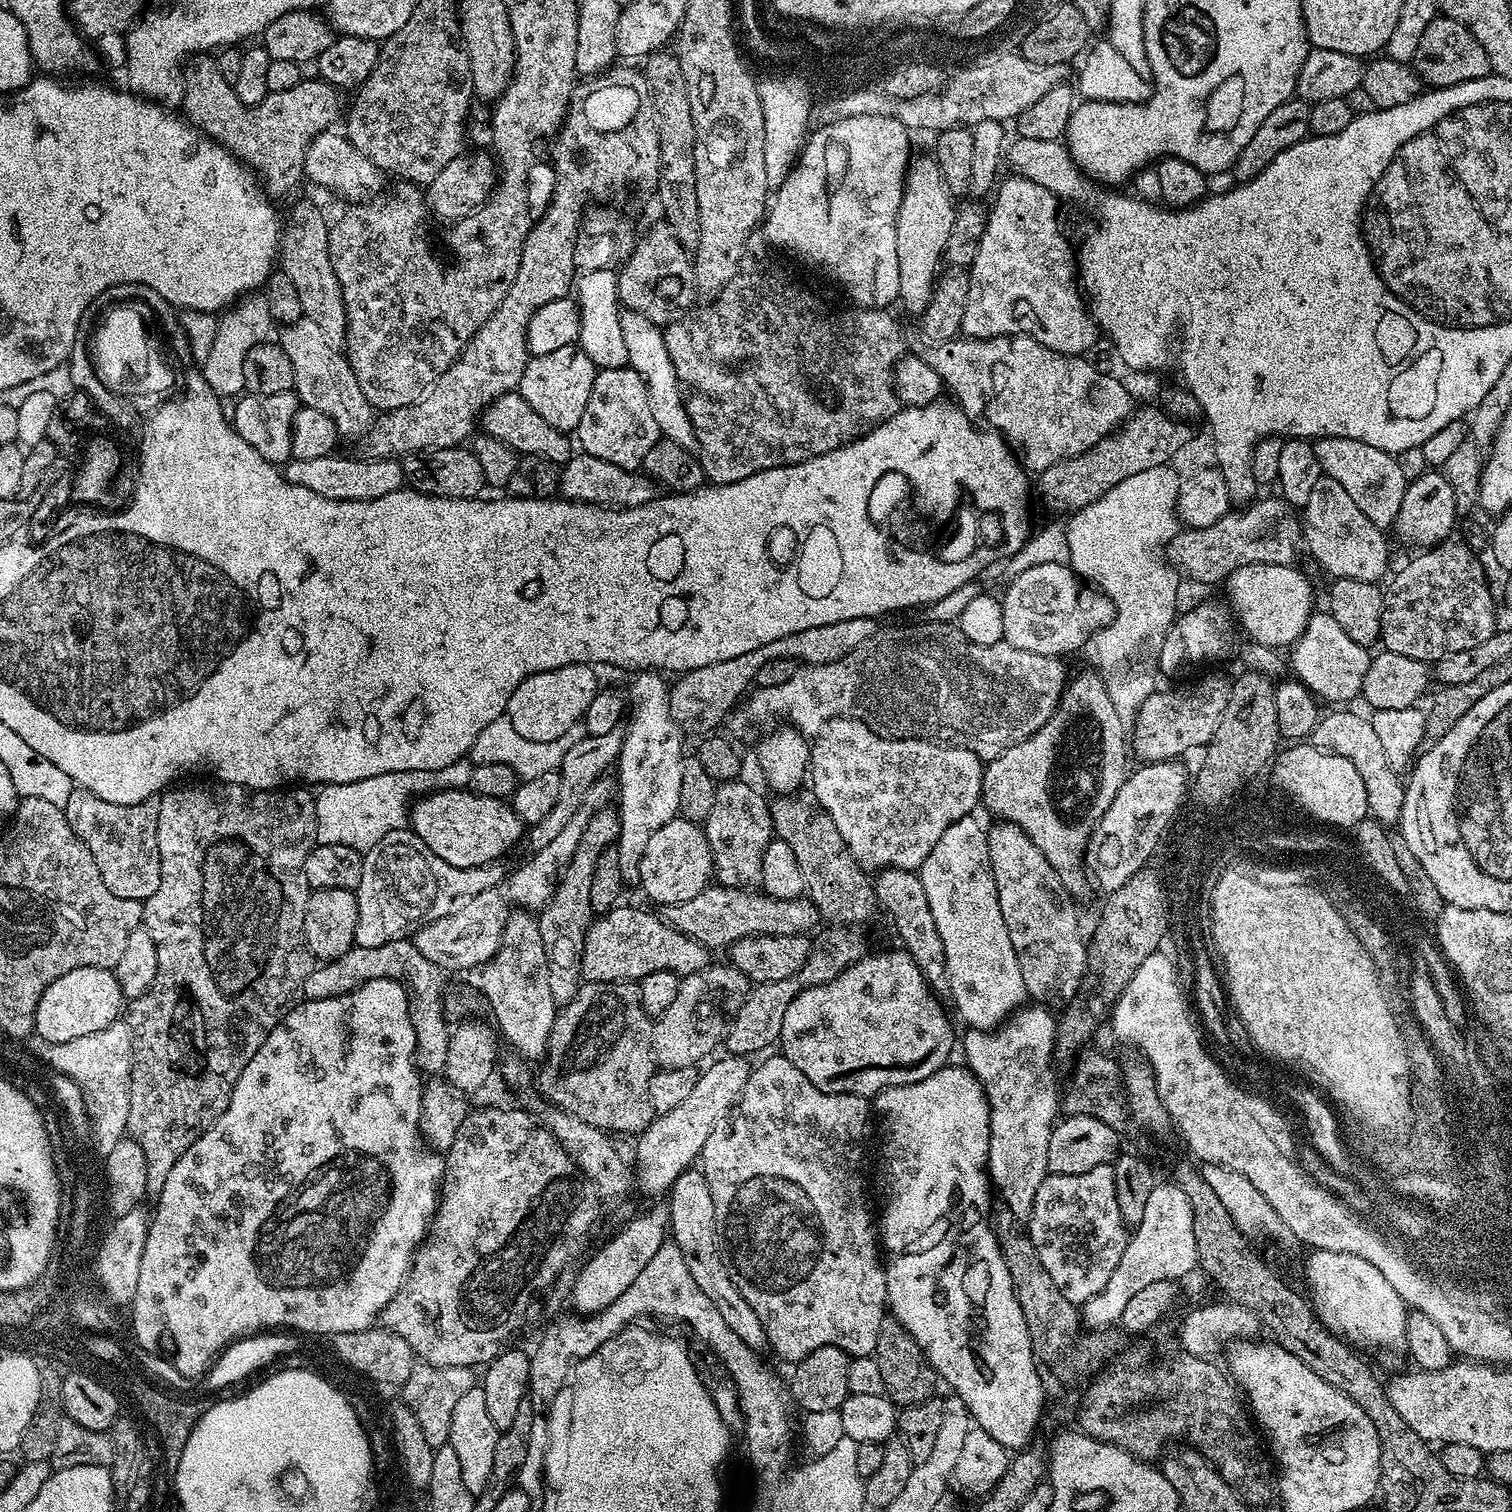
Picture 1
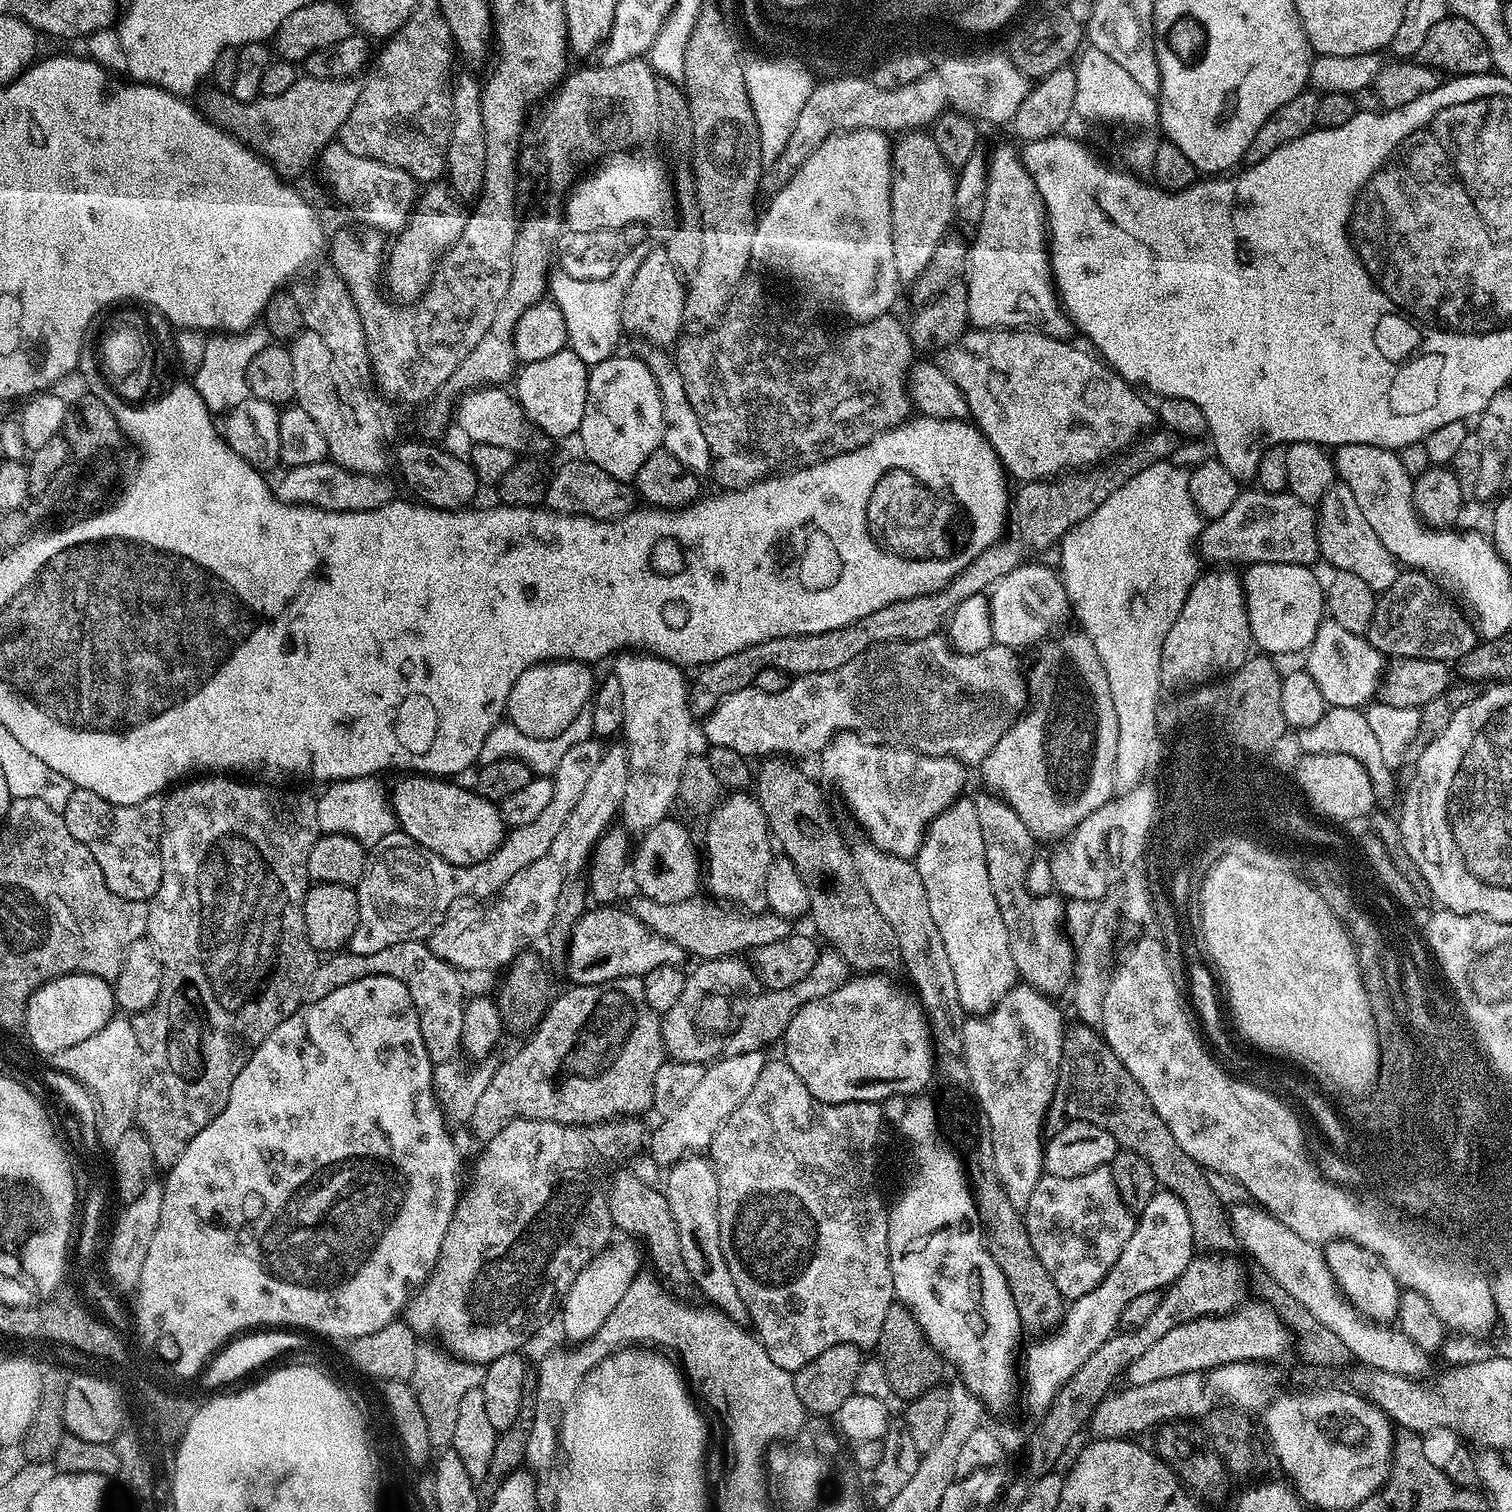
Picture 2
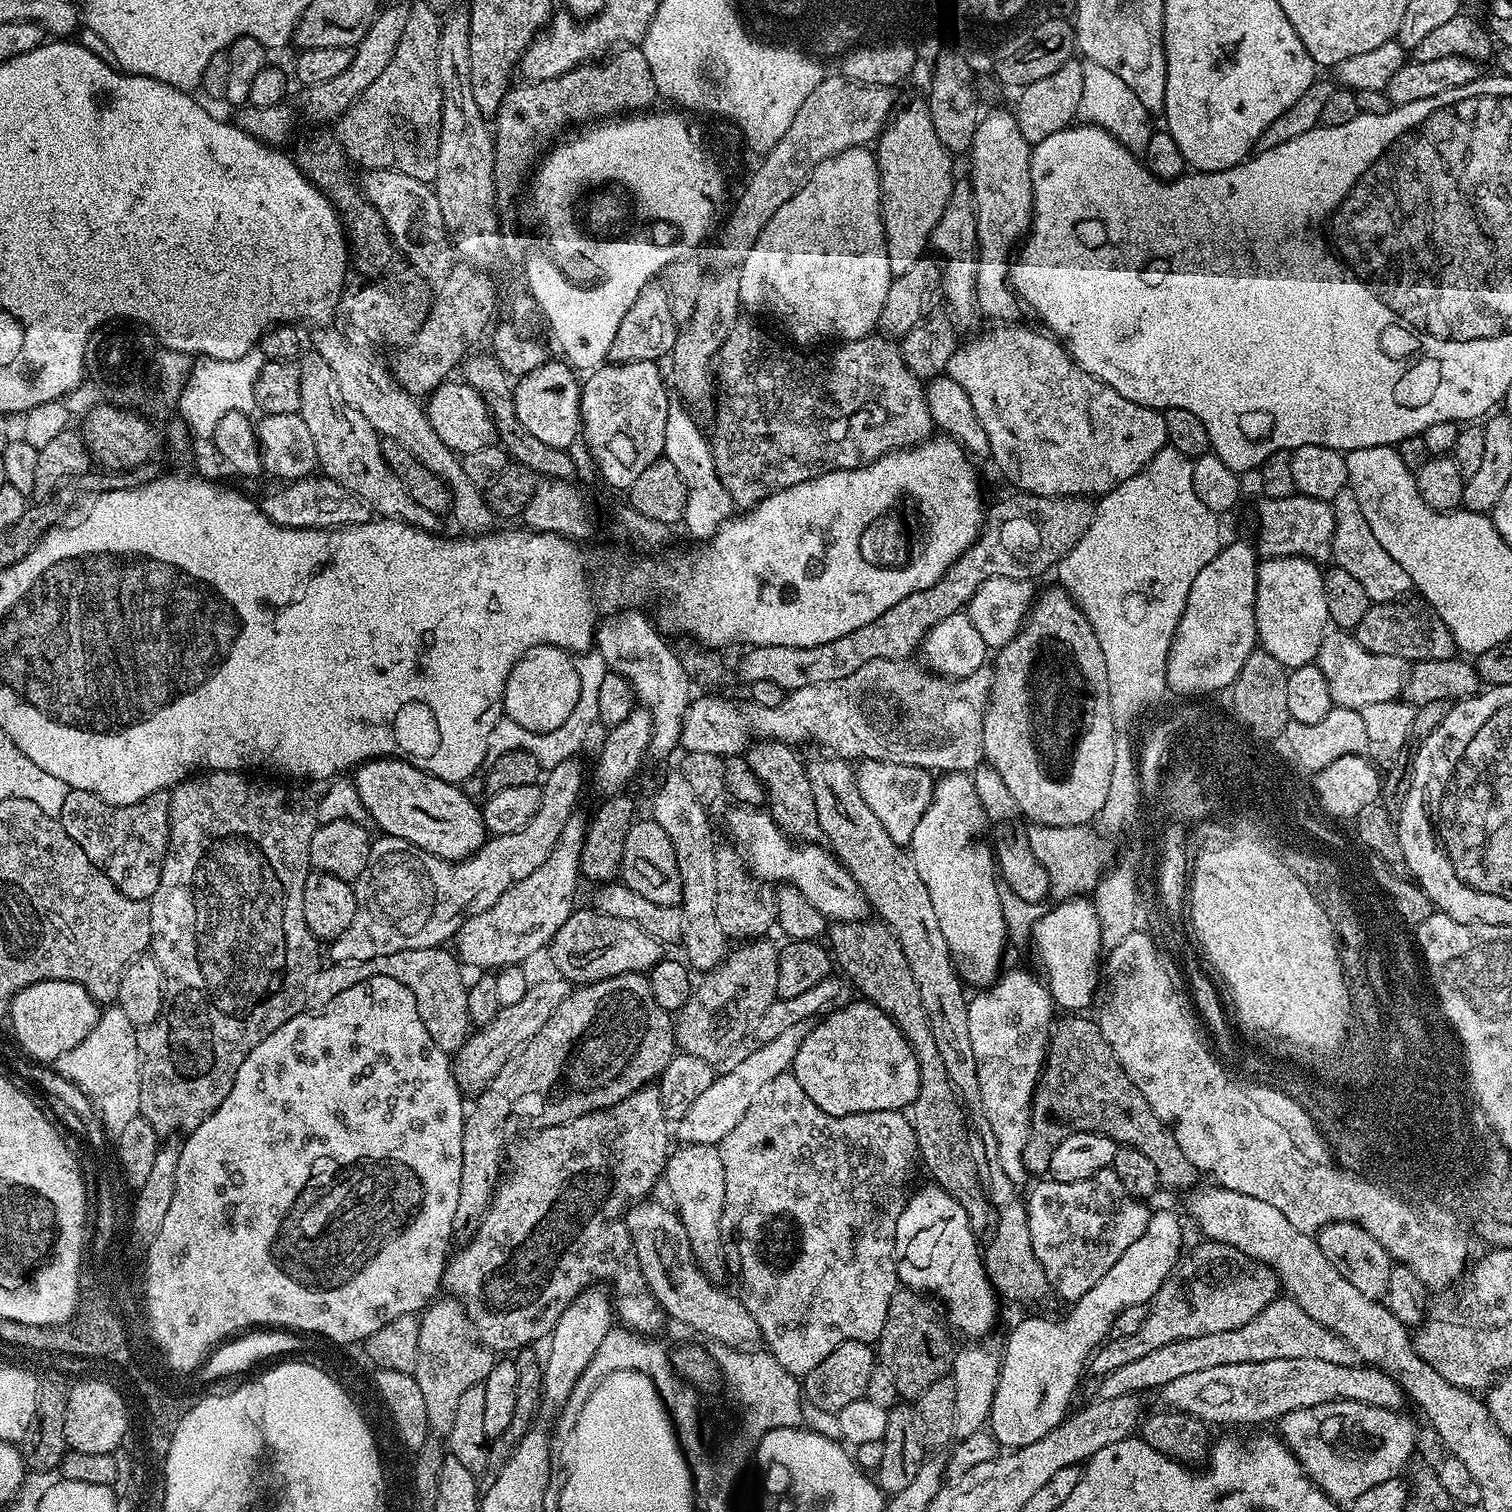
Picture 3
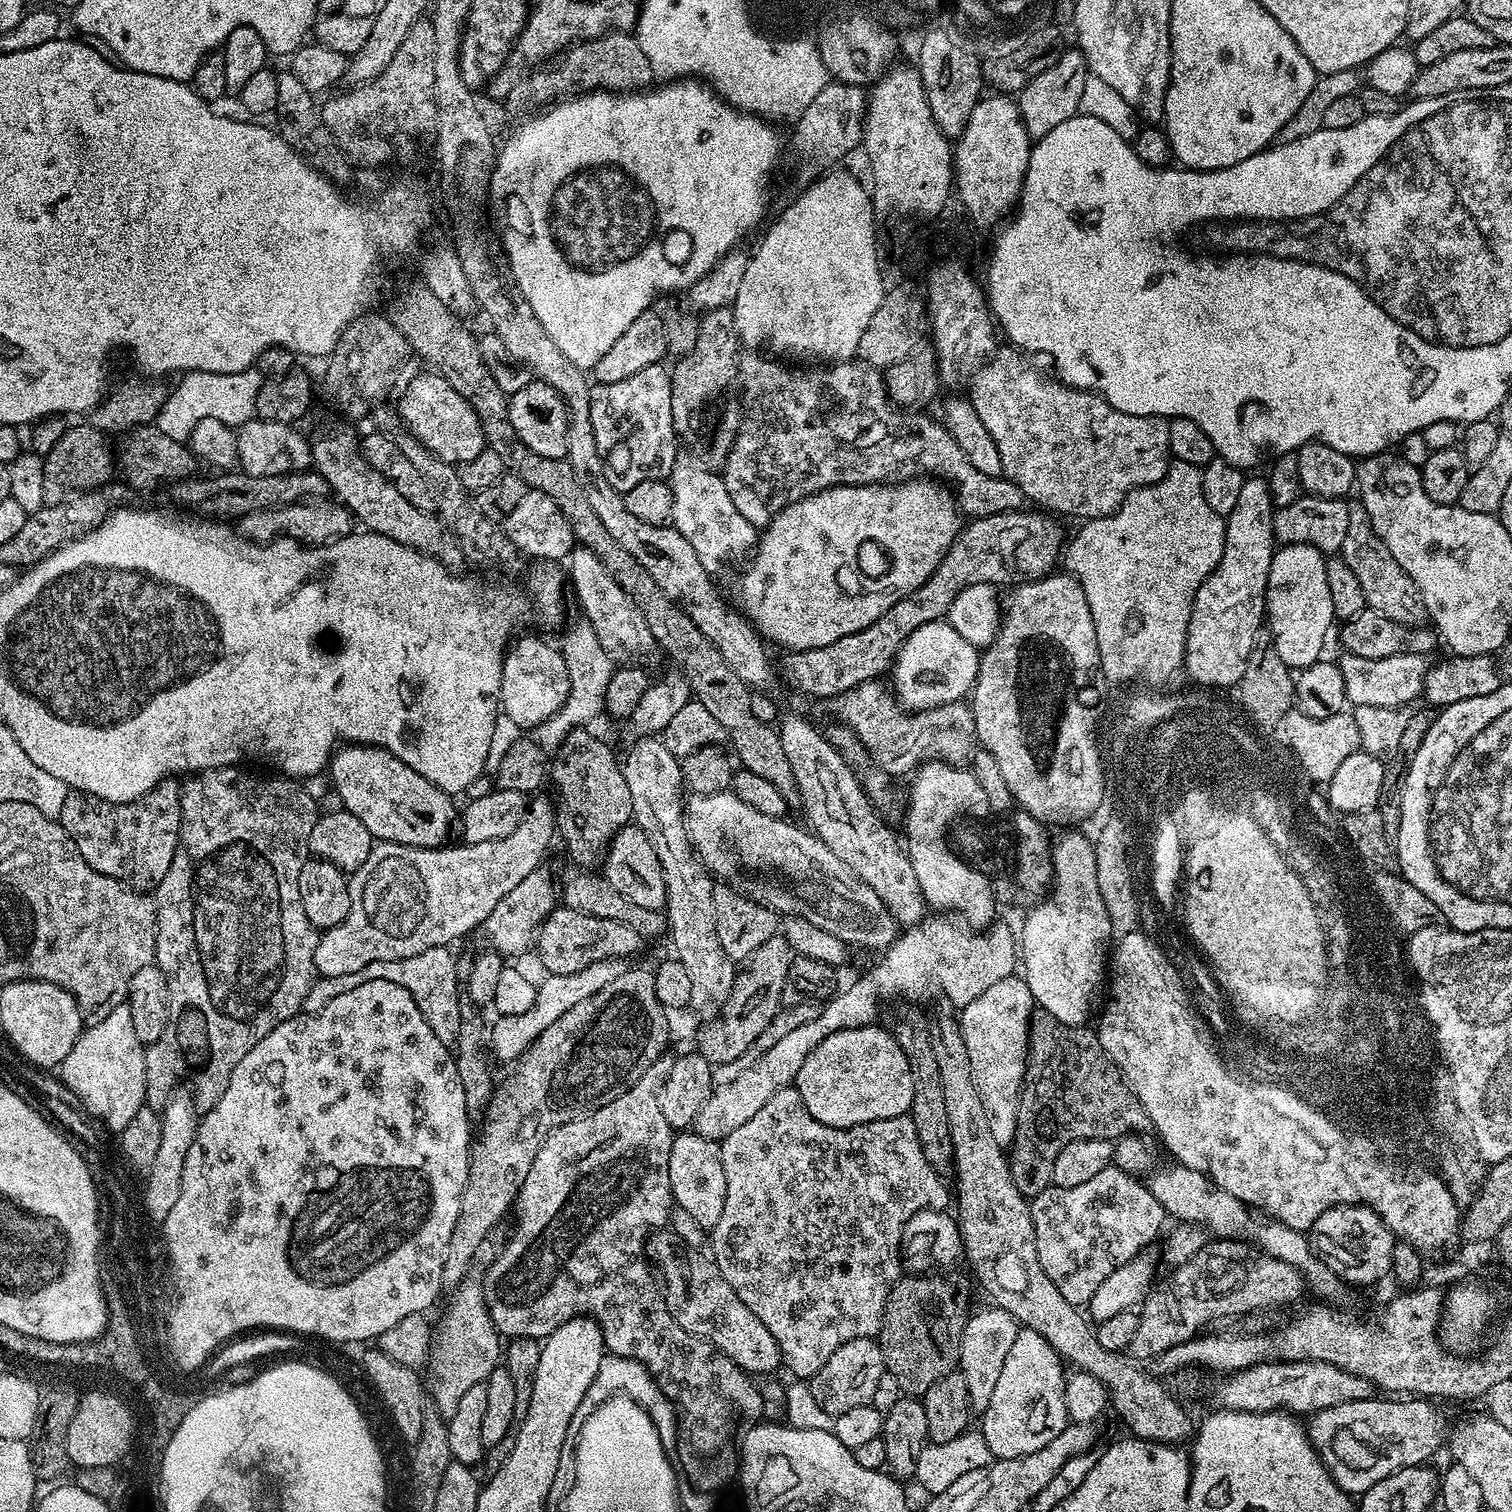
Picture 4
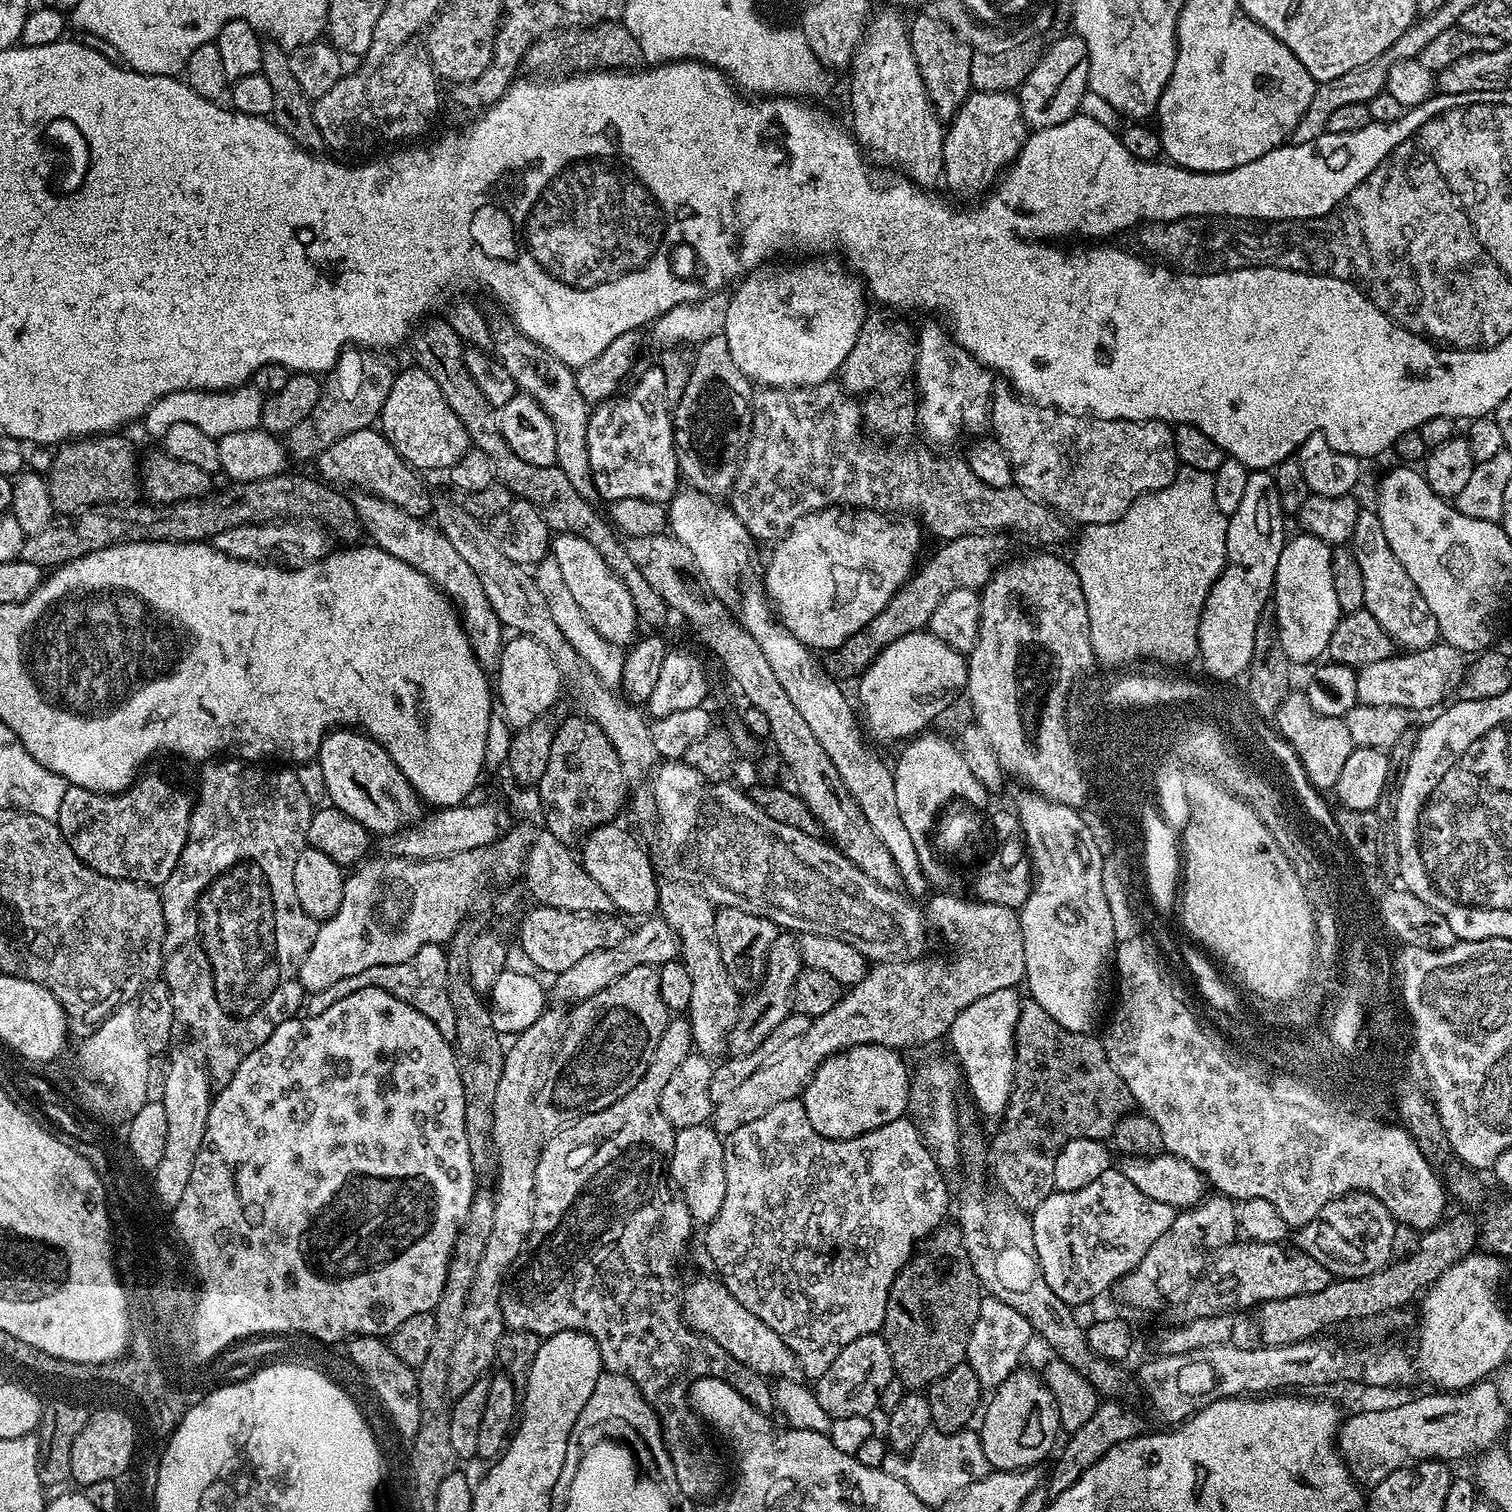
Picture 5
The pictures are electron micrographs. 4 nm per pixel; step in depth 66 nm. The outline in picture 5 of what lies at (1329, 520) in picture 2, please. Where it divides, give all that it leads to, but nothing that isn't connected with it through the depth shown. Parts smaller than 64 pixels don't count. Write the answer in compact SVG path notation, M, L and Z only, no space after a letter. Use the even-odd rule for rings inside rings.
M1361 507L1358 522L1354 525L1354 534L1350 541L1354 558L1358 558L1358 567L1362 570L1362 582L1366 586L1364 607L1386 630L1393 645L1409 652L1418 652L1428 648L1440 640L1438 622L1434 622L1434 614L1430 614L1430 606L1426 606L1426 598L1418 594L1418 586L1410 579L1410 574L1402 567L1402 562L1394 558L1394 550L1390 550L1390 542L1386 542L1386 533L1382 530L1382 522L1371 507Z

